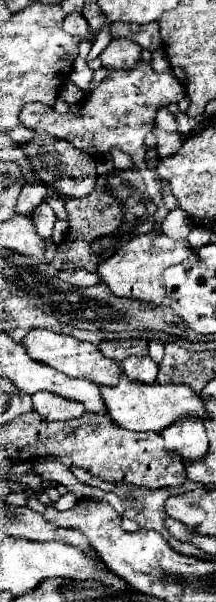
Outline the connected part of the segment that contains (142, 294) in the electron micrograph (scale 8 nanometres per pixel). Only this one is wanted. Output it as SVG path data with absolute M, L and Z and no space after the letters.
M151 232L147 236L135 236L133 240L129 240L127 252L123 252L123 254L117 252L109 260L103 260L97 268L97 274L101 276L101 280L109 286L109 290L115 296L161 304L163 298L165 298L163 270L173 266L173 264L183 262L185 258L189 258L191 252L193 250L187 246L185 240L171 240L163 234L159 236L159 234Z

